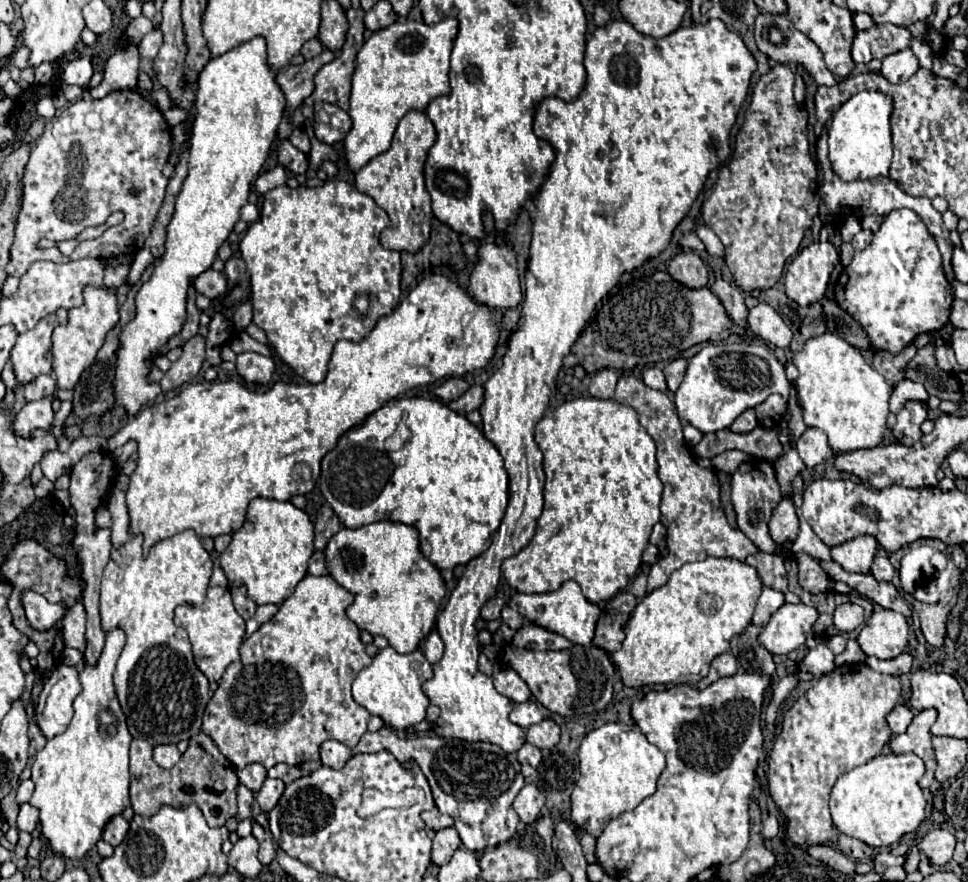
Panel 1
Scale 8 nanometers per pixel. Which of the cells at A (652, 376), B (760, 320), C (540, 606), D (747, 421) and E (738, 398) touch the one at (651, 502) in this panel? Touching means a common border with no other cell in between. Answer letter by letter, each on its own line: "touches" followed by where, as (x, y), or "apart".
A: apart
B: apart
C: touches (558, 588)
D: apart
E: apart

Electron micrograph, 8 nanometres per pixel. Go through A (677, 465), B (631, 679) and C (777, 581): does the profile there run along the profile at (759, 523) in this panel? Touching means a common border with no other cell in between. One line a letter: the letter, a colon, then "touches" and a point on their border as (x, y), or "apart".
A: touches (748, 539)
B: apart
C: touches (768, 552)

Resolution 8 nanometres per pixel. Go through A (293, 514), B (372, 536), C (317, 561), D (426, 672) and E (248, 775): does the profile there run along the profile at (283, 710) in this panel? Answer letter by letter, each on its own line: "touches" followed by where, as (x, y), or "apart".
A: touches (293, 591)
B: touches (350, 604)
C: touches (317, 575)
D: touches (351, 688)
E: touches (252, 763)

